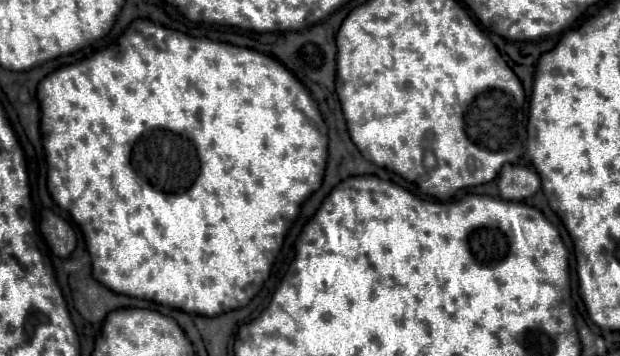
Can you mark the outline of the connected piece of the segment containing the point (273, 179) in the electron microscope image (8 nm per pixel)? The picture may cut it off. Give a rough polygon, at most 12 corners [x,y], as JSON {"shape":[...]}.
{"shape":[[138,19],[38,85],[94,279],[248,305],[322,185],[316,101]]}

